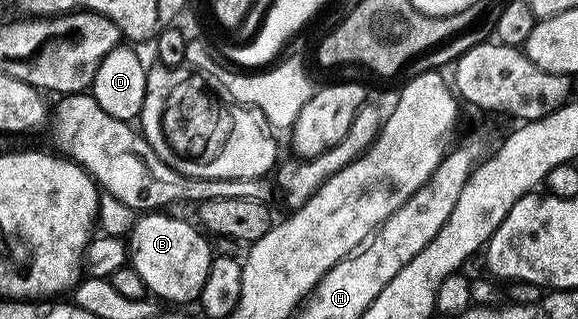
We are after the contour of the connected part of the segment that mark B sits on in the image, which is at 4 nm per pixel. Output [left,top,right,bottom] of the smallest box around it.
[129,212,213,303]

